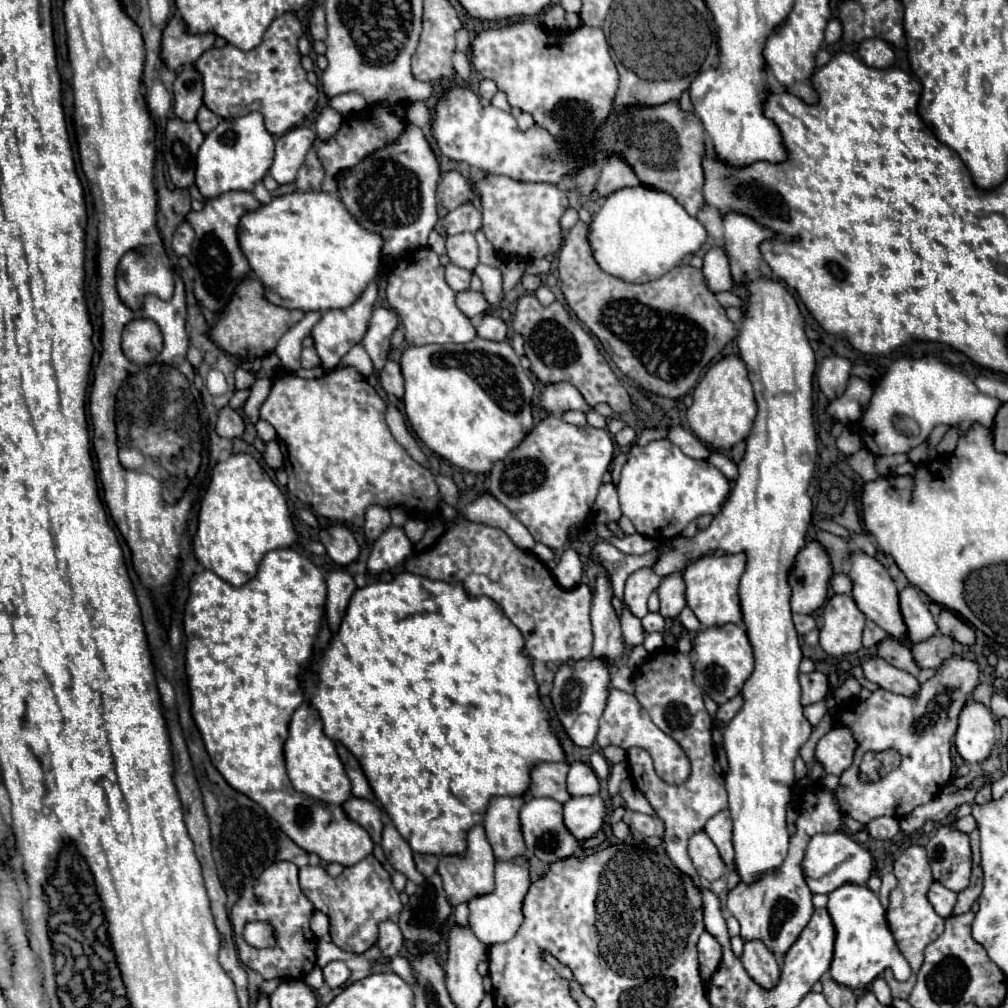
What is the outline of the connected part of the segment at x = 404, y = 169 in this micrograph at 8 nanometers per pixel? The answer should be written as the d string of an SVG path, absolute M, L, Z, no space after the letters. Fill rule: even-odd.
M409 125L397 143L375 151L357 167L343 171L339 181L341 201L351 215L367 229L379 231L385 239L383 257L397 259L415 247L427 247L427 237L437 223L437 183L439 159L435 157L423 131Z

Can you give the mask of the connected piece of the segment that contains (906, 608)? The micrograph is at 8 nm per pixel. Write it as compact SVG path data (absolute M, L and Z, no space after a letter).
M911 585L905 587L899 593L899 599L901 599L901 613L907 623L907 633L911 643L919 643L937 633L937 623L931 611L927 609L927 605L921 601L915 587Z

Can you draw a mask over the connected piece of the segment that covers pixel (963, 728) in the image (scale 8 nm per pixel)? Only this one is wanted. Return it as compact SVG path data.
M969 699L959 715L959 727L955 733L959 755L971 765L983 763L991 755L995 741L993 713L983 703Z

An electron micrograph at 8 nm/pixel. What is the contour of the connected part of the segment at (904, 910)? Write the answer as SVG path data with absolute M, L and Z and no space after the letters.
M911 845L907 847L895 861L895 877L897 877L897 887L891 891L889 895L889 907L885 913L885 919L889 923L889 931L895 937L897 949L903 953L903 957L909 961L911 965L911 977L907 981L897 981L891 973L891 969L883 971L883 979L887 981L887 985L891 987L891 993L895 999L907 999L913 985L915 985L915 977L917 971L923 963L923 949L935 941L945 927L945 921L935 913L933 905L927 899L929 887L933 883L933 875L931 875L931 867L929 867L929 859L927 859L927 851L923 845Z

